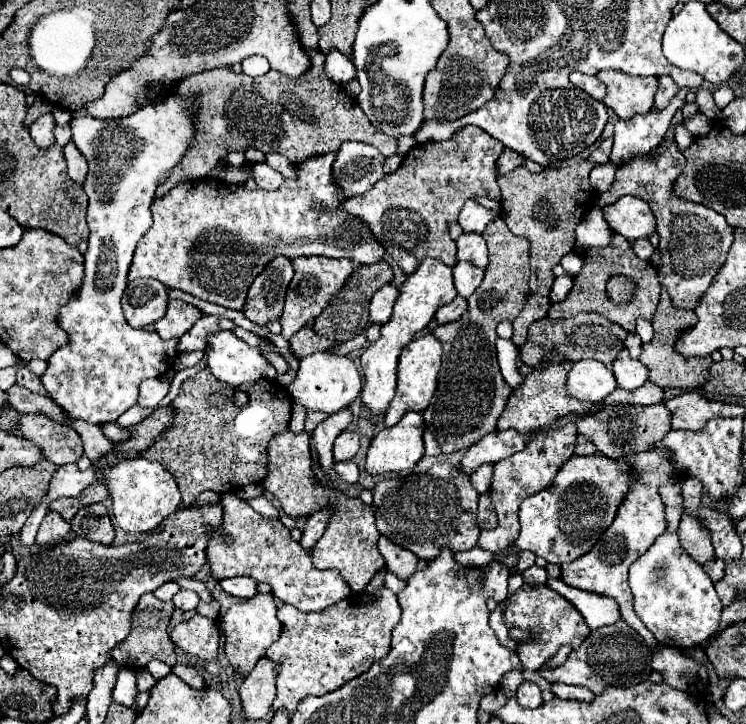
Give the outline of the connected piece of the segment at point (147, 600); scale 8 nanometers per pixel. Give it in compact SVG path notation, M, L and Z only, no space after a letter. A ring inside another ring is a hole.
M144 594L132 612L132 630L130 630L128 638L124 642L120 642L118 646L114 646L110 650L110 656L124 668L144 668L154 658L174 666L178 656L174 652L174 644L172 644L170 636L166 632L172 612L174 612L172 602L160 602L154 598L154 594Z

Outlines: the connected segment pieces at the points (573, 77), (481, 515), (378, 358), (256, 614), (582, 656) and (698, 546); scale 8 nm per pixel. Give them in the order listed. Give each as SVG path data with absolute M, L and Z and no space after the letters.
M572 72L572 74L570 74L570 82L572 82L576 88L588 92L588 94L590 94L592 98L596 98L596 100L604 100L604 96L606 96L606 86L604 86L596 76L586 76L586 74L582 74L582 72Z
M488 492L486 494L480 494L480 506L478 506L478 526L482 530L494 530L498 526L498 516L496 516L496 510L490 502L490 496Z
M426 258L418 266L418 270L414 274L410 274L408 280L402 284L400 296L394 304L394 312L392 312L390 320L382 326L380 338L374 344L370 344L360 358L362 374L366 380L364 388L360 392L360 400L372 414L382 416L384 410L388 408L390 400L394 398L398 358L400 358L400 352L404 350L404 346L418 332L422 332L428 326L428 322L434 318L434 312L438 310L438 306L444 306L444 304L452 302L454 298L456 298L456 288L452 282L452 268L440 264L440 260L434 260L434 258Z
M256 594L250 600L234 604L226 616L218 618L218 626L224 632L224 650L232 668L240 668L244 674L252 672L256 662L264 656L266 648L280 636L280 620L276 618L276 604L272 594Z
M624 620L614 622L610 626L602 626L592 630L590 636L580 644L580 648L572 650L568 660L554 670L540 670L540 674L548 682L564 682L564 684L580 684L590 688L594 694L602 694L608 686L634 686L652 674L652 648L634 632Z
M684 514L678 528L678 538L688 556L692 556L698 564L704 564L714 556L714 548L710 542L710 532L702 524L700 518Z

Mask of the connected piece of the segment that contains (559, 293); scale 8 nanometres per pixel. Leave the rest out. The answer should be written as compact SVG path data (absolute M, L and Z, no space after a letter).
M558 276L558 278L554 280L554 284L552 284L550 300L552 300L552 302L560 302L560 300L564 300L564 298L568 296L570 288L572 288L572 278L570 278L570 276Z

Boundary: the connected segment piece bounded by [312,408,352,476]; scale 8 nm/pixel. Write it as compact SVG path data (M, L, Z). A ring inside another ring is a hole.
M350 408L338 410L336 414L328 416L324 422L320 422L320 424L314 428L314 432L312 432L312 438L314 438L314 446L316 446L316 452L318 452L320 464L322 464L324 472L326 472L328 476L332 474L332 466L334 466L334 456L332 456L334 438L340 436L340 432L344 432L350 422L352 422L352 412L350 412Z

